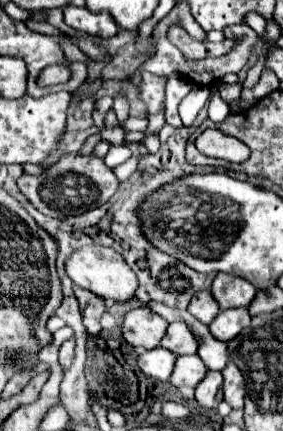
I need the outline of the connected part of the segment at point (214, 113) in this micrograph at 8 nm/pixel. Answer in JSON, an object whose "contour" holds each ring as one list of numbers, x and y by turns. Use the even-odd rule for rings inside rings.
{"contour":[[211,90,211,102,209,102,209,120,213,122,223,122,229,114,229,106,221,100,221,96,217,96,217,90]]}

